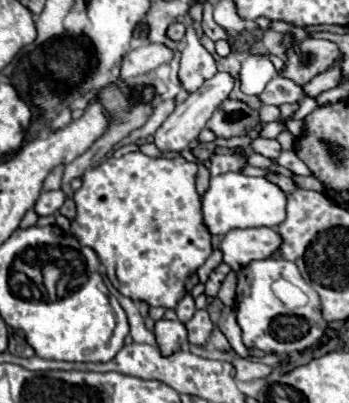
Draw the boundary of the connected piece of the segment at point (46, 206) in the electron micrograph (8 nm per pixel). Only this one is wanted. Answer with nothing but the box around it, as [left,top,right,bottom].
[34,190,66,216]

